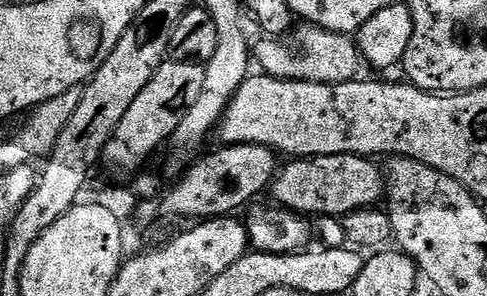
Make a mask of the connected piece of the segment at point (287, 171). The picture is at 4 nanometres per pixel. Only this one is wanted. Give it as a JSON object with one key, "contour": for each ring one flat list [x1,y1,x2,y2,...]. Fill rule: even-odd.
{"contour":[[336,154,335,156,319,156,318,158,303,158,290,161,290,166,282,165,278,169,271,187,271,195,278,207,291,210,295,214,310,216,328,216,340,219,342,216,356,210,368,210,376,207,377,202,386,197,387,182,383,170,376,166,376,161,362,158,359,154]]}

